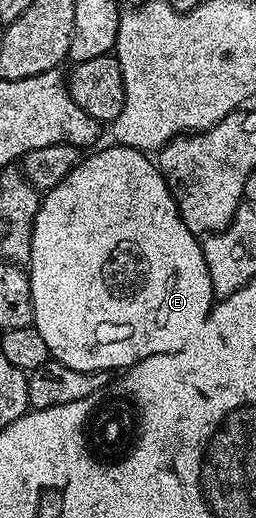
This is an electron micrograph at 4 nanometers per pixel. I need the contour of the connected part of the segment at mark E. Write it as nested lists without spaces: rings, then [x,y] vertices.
[[[111,144],[97,154],[81,157],[80,162],[54,189],[47,191],[40,199],[38,216],[34,220],[34,236],[32,251],[26,269],[32,303],[34,304],[33,323],[38,332],[42,332],[42,340],[46,340],[49,355],[55,361],[66,364],[66,368],[78,368],[78,372],[123,372],[136,362],[146,360],[146,356],[158,356],[166,352],[178,352],[192,339],[198,328],[206,320],[214,305],[214,295],[210,284],[210,268],[206,268],[206,256],[201,239],[186,228],[182,216],[176,207],[174,196],[162,176],[159,165],[152,162],[147,153],[129,146]]]

